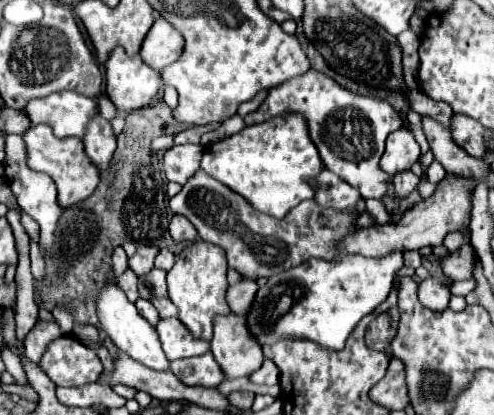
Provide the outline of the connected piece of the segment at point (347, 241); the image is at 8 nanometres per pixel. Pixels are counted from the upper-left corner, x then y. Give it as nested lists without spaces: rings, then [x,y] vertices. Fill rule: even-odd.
[[[447,173],[435,193],[423,201],[419,201],[413,209],[409,209],[403,219],[395,225],[375,225],[369,229],[359,229],[353,235],[347,235],[341,243],[339,249],[347,253],[359,253],[367,257],[385,257],[393,251],[407,251],[407,249],[423,249],[427,245],[435,247],[441,245],[443,239],[453,233],[453,231],[463,231],[469,227],[471,221],[471,193],[475,179],[463,179],[463,175],[451,175]]]

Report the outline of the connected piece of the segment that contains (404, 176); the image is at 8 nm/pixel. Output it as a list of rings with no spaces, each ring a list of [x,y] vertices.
[[[401,171],[399,175],[395,175],[395,177],[393,177],[395,195],[397,195],[399,199],[407,197],[411,191],[415,191],[417,183],[419,183],[419,177],[417,177],[415,173],[411,173],[411,171]]]

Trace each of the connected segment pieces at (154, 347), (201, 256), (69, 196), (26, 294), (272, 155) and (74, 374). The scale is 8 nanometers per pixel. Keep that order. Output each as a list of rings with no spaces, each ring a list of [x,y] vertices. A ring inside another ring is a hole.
[[[103,283],[103,287],[99,289],[97,295],[97,315],[99,315],[99,323],[101,329],[105,331],[105,335],[111,339],[111,343],[121,349],[125,355],[129,355],[131,359],[143,363],[149,369],[159,369],[159,371],[167,371],[169,369],[169,361],[161,349],[161,341],[157,337],[155,327],[151,327],[135,309],[133,303],[127,301],[123,289],[117,283]]]
[[[195,239],[195,243],[189,243],[179,253],[175,265],[167,273],[167,285],[169,285],[169,299],[179,309],[181,323],[193,333],[193,337],[209,341],[213,335],[213,317],[227,315],[227,311],[231,311],[225,301],[227,293],[225,251],[219,245]]]
[[[33,125],[23,135],[23,139],[27,145],[27,155],[29,155],[27,165],[35,171],[47,173],[55,181],[61,207],[69,207],[87,199],[99,185],[99,169],[95,169],[95,165],[87,159],[81,139],[75,139],[75,137],[57,139],[49,125]]]
[[[9,209],[7,221],[13,227],[13,235],[19,247],[19,263],[17,263],[17,275],[15,275],[15,285],[17,285],[17,313],[15,313],[15,323],[17,323],[17,337],[23,341],[27,333],[33,329],[37,323],[37,305],[35,305],[35,291],[33,291],[33,275],[29,269],[29,237],[19,223],[17,211]]]
[[[287,113],[259,125],[243,127],[239,133],[209,145],[203,151],[201,169],[229,189],[243,195],[255,209],[283,219],[289,209],[305,199],[313,199],[315,193],[307,179],[319,175],[323,163],[309,137],[307,121],[303,115]]]
[[[59,337],[51,341],[41,355],[39,367],[59,387],[79,387],[95,383],[103,371],[99,357],[83,347],[75,337]]]

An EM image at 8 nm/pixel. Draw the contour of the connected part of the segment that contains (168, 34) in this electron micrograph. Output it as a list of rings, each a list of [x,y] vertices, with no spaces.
[[[157,17],[151,31],[147,33],[143,45],[141,45],[141,59],[151,65],[155,71],[163,71],[167,65],[171,65],[175,59],[179,59],[183,51],[183,37],[179,31],[169,25],[165,19]]]

